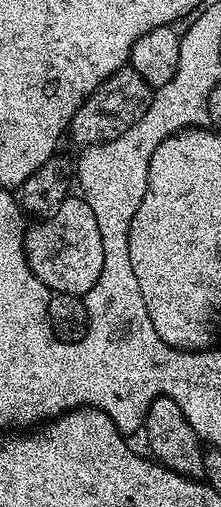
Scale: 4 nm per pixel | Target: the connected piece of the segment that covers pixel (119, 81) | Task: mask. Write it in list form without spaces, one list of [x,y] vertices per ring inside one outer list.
[[[133,67],[121,68],[105,79],[79,106],[67,129],[68,135],[73,135],[77,146],[102,144],[119,138],[123,130],[131,130],[131,126],[135,126],[135,122],[147,114],[147,106],[153,101],[153,94],[154,89],[149,87],[149,83]]]

